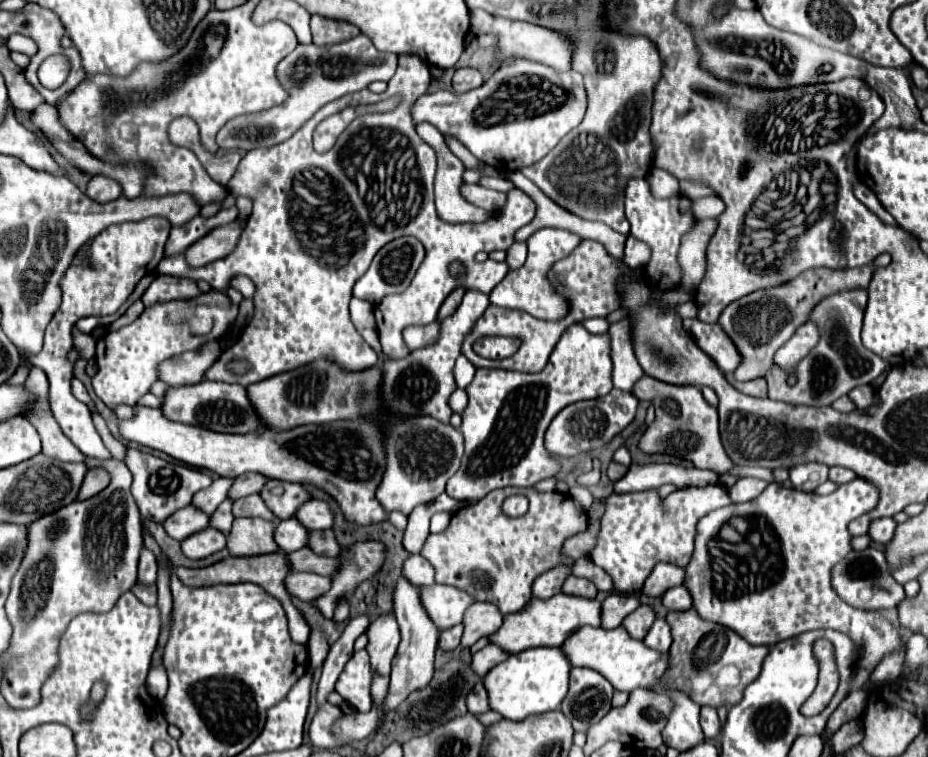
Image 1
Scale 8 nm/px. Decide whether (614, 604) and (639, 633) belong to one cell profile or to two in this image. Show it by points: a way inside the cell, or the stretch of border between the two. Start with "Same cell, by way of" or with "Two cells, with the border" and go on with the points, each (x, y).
Two cells, with the border (622, 626), (623, 621), (631, 613), (634, 613), (635, 609), (637, 609), (637, 607), (640, 607), (642, 604)

